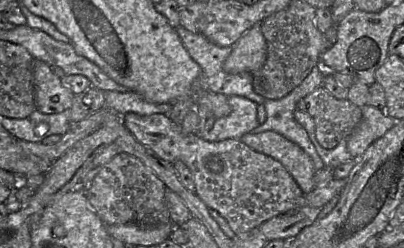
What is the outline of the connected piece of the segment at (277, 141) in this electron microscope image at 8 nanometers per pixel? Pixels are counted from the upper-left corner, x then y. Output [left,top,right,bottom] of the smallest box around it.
[240,131,315,194]

